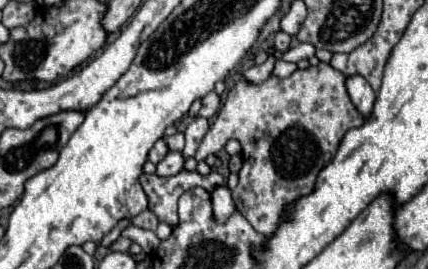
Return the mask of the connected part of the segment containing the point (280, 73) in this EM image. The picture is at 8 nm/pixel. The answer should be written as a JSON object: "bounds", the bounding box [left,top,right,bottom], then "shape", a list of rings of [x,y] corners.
{"bounds":[273,59,297,77],"shape":[[[277,59],[275,67],[273,67],[273,75],[277,75],[277,77],[289,77],[295,69],[297,69],[295,63],[287,63],[283,59]]]}

